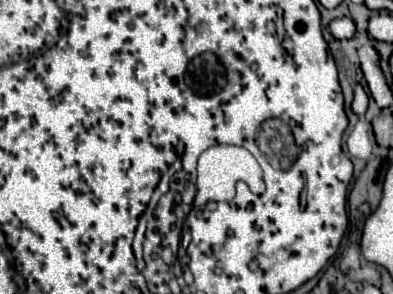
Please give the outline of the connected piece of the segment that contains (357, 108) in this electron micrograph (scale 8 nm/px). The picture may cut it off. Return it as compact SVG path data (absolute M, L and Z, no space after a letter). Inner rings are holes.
M356 84L356 86L354 86L354 100L352 100L352 112L354 112L356 116L364 116L366 108L368 108L368 96L366 96L364 88L362 88L360 84Z

